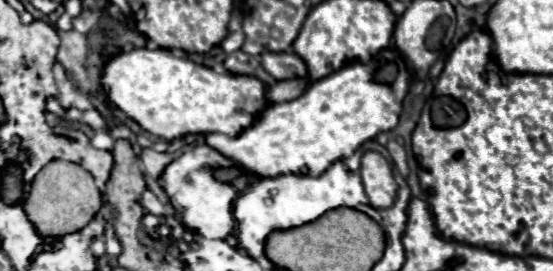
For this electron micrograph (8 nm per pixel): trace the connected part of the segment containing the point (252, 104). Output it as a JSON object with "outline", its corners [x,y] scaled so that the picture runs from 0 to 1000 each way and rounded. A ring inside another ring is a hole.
{"outline":[[[275,173],[195,210],[184,240],[181,314],[195,380],[242,439],[271,498],[300,520],[344,491],[401,491],[427,506],[438,476],[452,469],[485,387],[485,373],[477,373],[481,314],[463,284],[391,269],[336,210]]]}

